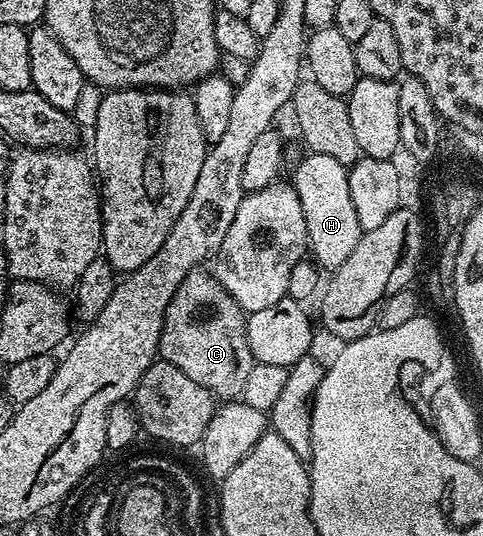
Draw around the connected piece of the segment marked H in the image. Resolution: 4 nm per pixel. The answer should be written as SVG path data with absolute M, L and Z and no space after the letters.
M325 153L304 156L295 167L293 186L297 197L301 197L301 213L305 213L309 251L312 256L315 254L314 262L320 268L334 269L345 265L349 253L357 249L357 241L364 233L353 209L353 196L349 193L349 168L334 157L325 157Z

